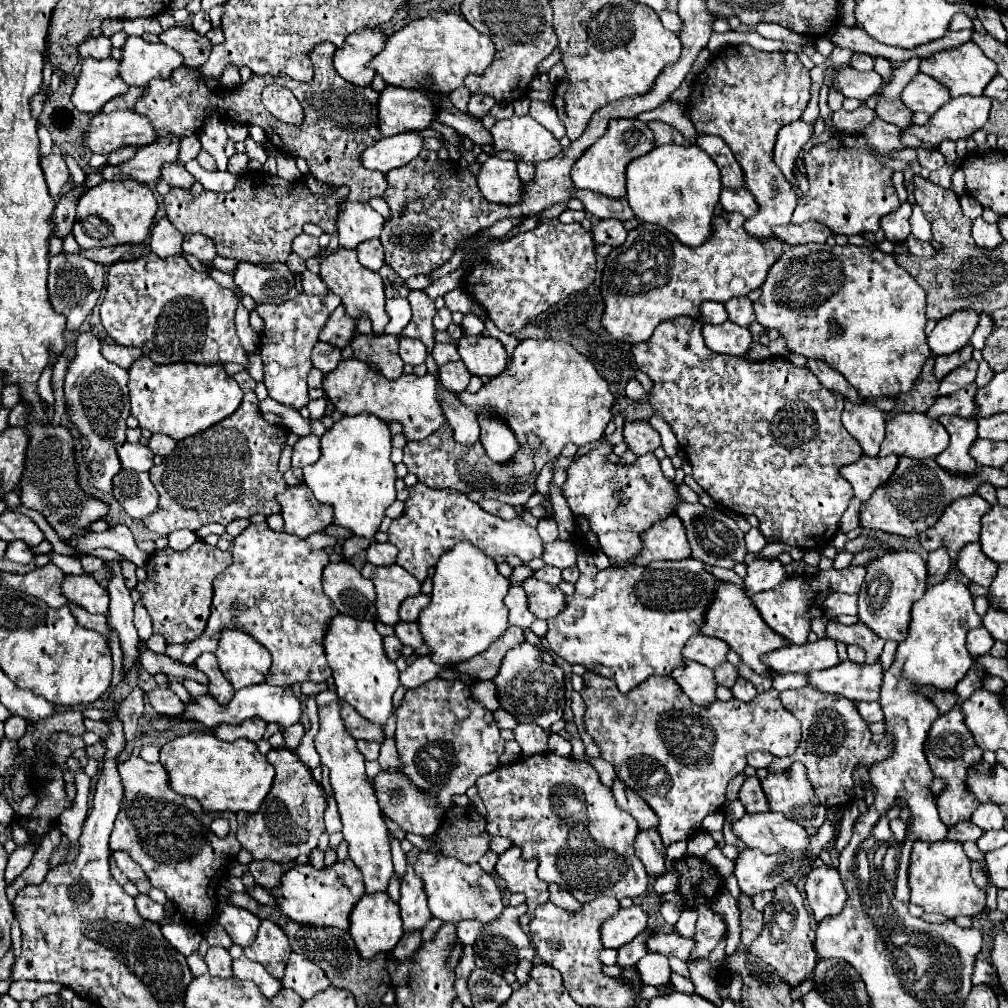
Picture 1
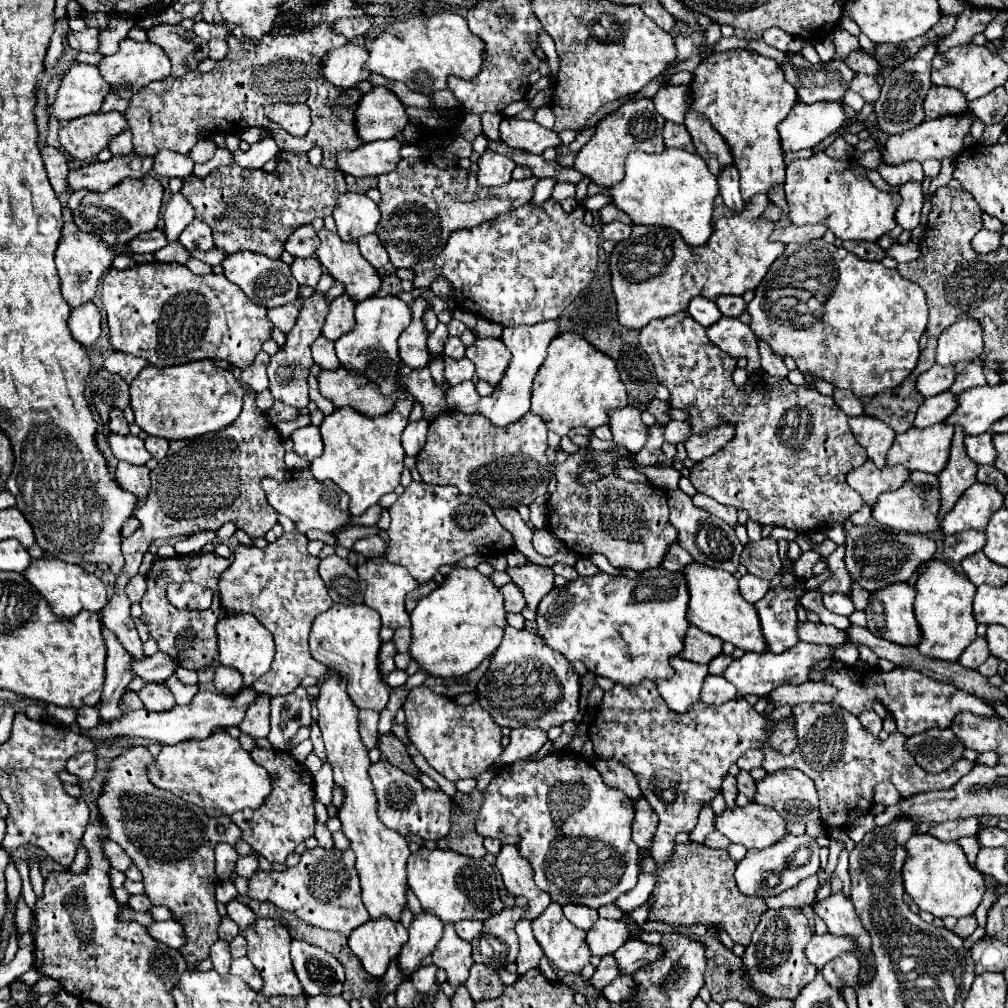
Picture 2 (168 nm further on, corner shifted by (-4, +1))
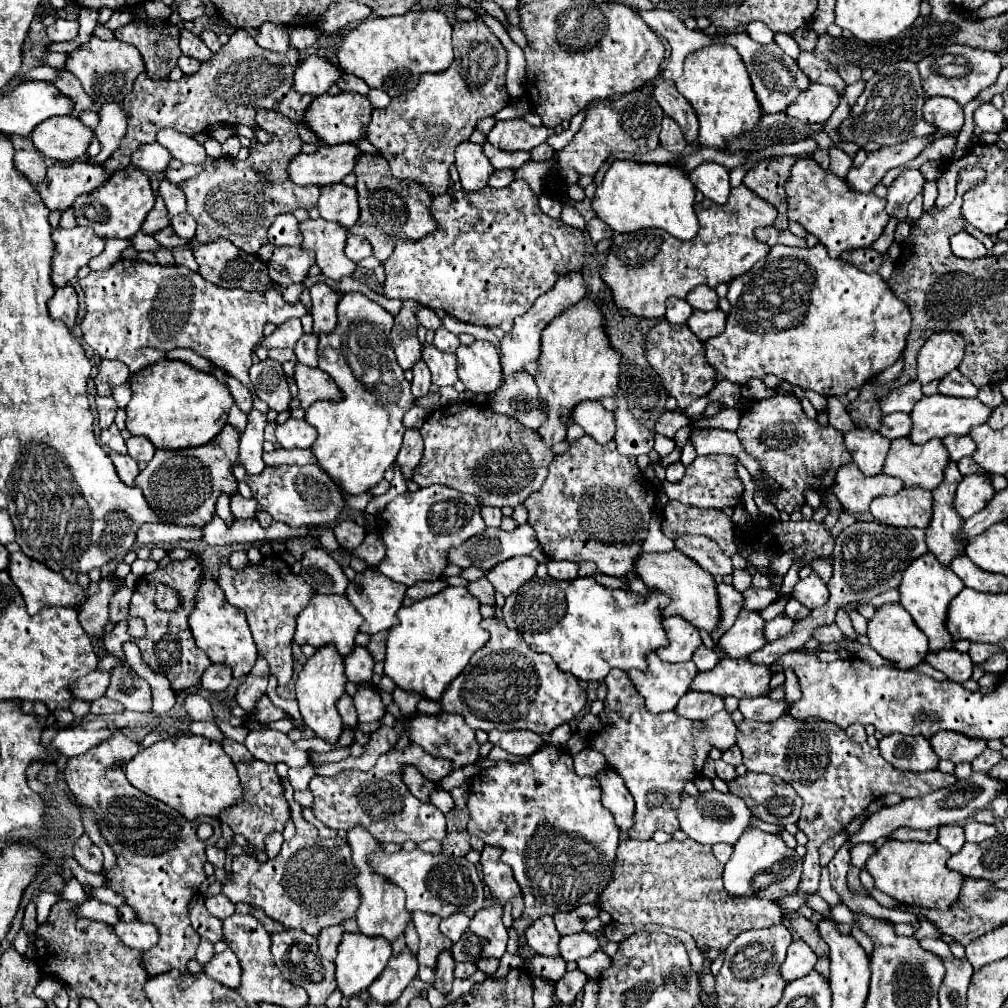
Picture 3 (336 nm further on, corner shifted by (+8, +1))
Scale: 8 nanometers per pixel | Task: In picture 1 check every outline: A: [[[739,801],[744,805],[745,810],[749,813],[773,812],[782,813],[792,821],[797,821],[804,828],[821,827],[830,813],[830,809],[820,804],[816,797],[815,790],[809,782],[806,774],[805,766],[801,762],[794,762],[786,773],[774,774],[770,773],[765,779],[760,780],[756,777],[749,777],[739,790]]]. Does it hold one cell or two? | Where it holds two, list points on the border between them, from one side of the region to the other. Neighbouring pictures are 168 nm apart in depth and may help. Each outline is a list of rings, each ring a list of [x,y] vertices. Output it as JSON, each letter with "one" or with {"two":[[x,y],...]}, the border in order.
{"A":{"two":[[760,780],[760,787],[770,809]]}}

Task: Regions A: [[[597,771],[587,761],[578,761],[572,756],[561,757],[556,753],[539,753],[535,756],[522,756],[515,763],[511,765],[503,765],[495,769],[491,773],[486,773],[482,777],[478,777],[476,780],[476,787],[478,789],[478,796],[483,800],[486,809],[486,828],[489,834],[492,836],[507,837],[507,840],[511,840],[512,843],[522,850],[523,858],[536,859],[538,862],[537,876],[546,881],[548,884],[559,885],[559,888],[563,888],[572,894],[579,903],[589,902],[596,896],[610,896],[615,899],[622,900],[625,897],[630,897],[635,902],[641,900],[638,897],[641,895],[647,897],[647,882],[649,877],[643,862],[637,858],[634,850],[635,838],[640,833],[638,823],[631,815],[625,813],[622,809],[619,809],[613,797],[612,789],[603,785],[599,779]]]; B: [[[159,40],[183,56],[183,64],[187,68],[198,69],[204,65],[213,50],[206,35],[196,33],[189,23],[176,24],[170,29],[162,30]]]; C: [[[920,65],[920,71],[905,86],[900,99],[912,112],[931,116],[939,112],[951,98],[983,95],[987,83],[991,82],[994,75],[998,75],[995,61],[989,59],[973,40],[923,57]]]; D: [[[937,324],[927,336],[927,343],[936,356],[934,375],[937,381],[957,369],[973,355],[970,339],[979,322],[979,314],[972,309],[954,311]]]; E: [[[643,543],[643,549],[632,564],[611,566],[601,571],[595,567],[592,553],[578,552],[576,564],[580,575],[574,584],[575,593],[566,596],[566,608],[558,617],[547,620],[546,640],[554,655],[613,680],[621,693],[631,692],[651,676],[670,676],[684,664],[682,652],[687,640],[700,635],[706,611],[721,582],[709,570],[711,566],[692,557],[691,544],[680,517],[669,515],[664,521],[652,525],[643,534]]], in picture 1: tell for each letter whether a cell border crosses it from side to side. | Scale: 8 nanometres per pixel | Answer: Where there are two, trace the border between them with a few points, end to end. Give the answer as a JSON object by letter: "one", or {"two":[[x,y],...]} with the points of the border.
{"A":"one","B":"one","C":{"two":[[920,71],[938,80],[952,97]]},"D":{"two":[[969,342],[958,351],[936,356]]},"E":{"two":[[691,557],[655,560],[645,565],[632,564]]}}

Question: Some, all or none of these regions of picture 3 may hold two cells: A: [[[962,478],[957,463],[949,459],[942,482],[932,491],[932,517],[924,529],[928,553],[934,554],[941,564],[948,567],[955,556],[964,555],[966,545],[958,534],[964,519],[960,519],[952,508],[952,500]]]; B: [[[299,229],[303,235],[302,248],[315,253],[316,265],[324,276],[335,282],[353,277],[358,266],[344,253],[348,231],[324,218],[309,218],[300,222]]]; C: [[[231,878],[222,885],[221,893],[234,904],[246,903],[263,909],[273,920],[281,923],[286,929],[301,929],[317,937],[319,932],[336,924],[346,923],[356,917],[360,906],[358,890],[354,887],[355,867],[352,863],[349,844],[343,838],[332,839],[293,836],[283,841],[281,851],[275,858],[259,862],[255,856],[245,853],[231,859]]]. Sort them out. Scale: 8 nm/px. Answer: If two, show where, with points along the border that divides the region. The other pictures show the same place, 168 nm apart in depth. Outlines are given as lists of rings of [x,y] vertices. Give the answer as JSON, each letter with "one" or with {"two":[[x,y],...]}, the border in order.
{"A":"one","B":"one","C":"one"}

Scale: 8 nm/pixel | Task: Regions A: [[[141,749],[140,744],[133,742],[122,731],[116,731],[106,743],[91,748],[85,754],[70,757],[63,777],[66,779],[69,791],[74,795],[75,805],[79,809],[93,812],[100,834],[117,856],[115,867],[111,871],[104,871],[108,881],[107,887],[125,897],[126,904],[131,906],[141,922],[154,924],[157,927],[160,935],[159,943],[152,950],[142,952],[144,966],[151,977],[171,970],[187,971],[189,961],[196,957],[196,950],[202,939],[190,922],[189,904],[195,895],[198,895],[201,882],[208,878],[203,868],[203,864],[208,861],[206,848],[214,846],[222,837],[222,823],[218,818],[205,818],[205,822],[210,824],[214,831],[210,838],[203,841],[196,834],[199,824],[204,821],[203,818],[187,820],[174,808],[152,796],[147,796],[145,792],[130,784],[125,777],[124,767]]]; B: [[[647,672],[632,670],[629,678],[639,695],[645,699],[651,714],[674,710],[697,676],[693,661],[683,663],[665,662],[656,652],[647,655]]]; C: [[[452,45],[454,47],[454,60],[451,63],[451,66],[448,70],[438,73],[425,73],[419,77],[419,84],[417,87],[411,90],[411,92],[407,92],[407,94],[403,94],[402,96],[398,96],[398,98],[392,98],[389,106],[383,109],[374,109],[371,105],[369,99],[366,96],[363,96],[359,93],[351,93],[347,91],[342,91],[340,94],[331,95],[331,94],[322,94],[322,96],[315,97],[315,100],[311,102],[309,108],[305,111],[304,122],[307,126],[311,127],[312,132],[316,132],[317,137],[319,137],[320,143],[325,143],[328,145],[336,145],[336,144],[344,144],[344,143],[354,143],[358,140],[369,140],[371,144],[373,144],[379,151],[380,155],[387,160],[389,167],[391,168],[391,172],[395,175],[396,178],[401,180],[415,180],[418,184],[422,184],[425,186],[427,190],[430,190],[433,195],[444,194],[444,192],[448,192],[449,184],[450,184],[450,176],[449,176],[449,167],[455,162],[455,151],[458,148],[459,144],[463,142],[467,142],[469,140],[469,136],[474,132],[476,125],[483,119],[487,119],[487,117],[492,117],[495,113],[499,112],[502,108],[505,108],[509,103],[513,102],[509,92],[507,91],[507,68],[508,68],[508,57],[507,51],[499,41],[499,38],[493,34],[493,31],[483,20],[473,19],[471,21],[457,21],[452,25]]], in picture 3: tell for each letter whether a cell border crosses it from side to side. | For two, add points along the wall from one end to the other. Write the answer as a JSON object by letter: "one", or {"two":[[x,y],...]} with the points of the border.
{"A":"one","B":"one","C":{"two":[[373,108],[366,128],[366,139]]}}

